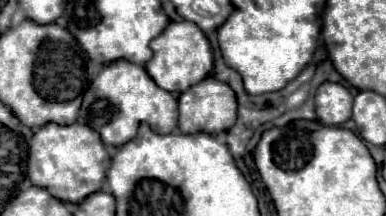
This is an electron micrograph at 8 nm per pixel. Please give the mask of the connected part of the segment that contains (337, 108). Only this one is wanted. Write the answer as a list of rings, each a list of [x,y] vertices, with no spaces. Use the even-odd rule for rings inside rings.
[[[324,82],[316,92],[316,114],[322,124],[338,126],[352,116],[352,94],[342,84]]]

